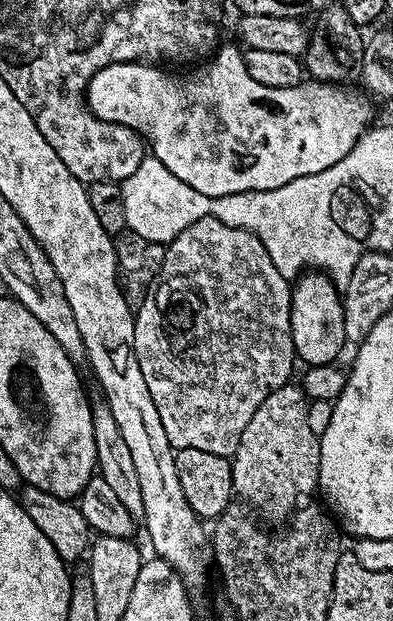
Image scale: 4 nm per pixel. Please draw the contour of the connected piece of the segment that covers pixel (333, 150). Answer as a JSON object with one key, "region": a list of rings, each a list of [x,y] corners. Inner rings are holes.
{"region":[[[224,46],[218,47],[215,55],[208,62],[194,67],[197,68],[194,72],[181,72],[185,70],[164,72],[161,68],[164,67],[158,66],[153,62],[109,64],[106,68],[99,69],[91,78],[91,82],[85,88],[85,103],[89,111],[94,112],[105,123],[121,124],[130,133],[144,138],[151,149],[151,155],[159,158],[159,162],[163,162],[166,170],[171,174],[175,174],[175,178],[179,178],[179,182],[187,182],[187,186],[191,186],[191,190],[199,190],[199,194],[226,196],[227,194],[239,194],[240,192],[275,190],[295,178],[303,178],[307,174],[319,174],[319,170],[327,170],[327,166],[335,166],[335,162],[339,162],[339,158],[343,158],[348,154],[355,146],[358,138],[364,132],[369,131],[374,123],[372,104],[374,101],[360,87],[357,87],[357,89],[353,88],[354,86],[346,86],[344,84],[322,84],[321,81],[314,79],[296,84],[294,88],[263,86],[263,82],[255,82],[255,78],[251,78],[251,74],[245,71],[244,67],[229,68],[229,52]]]}

